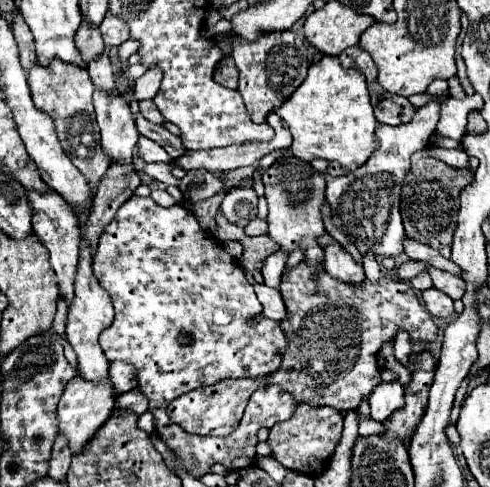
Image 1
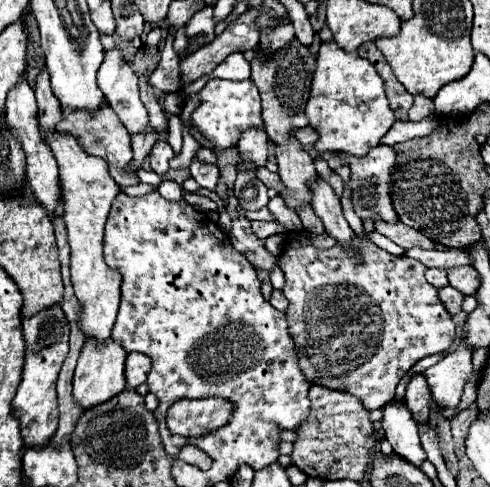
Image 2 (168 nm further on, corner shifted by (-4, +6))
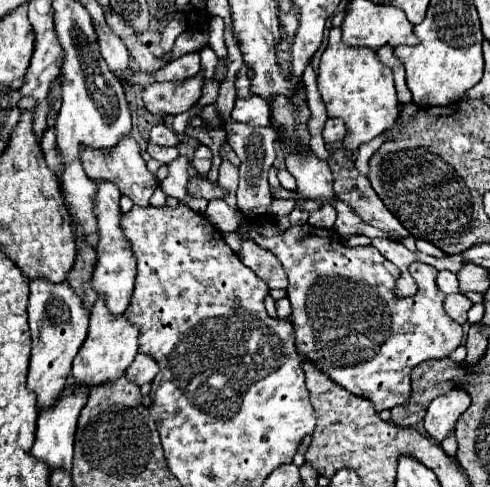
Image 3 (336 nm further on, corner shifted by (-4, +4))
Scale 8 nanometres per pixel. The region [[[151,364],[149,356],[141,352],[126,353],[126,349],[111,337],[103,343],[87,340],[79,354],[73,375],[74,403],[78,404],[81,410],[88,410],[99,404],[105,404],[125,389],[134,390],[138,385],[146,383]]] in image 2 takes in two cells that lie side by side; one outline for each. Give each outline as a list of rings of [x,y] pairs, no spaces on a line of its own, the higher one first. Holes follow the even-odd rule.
[[[110,337],[106,342],[98,343],[87,340],[79,354],[72,380],[72,397],[81,410],[92,409],[105,404],[113,396],[118,396],[126,389],[124,374],[126,349]]]
[[[141,352],[127,353],[124,369],[127,390],[134,390],[138,385],[146,383],[151,364],[152,361],[146,354],[141,354]]]

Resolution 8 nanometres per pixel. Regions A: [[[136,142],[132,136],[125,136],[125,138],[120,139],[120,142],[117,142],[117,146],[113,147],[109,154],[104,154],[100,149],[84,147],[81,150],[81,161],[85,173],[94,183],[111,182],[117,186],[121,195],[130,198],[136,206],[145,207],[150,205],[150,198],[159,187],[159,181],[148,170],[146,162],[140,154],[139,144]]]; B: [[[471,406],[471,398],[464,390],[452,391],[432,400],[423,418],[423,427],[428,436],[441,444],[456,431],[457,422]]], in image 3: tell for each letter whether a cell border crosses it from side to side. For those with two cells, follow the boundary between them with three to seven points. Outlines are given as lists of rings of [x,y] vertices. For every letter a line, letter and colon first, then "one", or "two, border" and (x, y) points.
A: one
B: one

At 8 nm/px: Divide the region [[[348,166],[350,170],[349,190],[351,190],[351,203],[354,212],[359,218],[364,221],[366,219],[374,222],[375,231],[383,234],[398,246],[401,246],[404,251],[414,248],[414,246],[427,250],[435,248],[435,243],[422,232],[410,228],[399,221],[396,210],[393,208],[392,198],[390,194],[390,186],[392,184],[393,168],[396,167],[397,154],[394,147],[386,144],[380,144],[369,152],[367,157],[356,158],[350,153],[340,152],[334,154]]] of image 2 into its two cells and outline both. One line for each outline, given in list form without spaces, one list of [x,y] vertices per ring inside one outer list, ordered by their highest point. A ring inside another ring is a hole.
[[[380,144],[369,152],[367,157],[356,158],[350,153],[340,152],[334,154],[348,166],[350,170],[349,190],[351,190],[351,203],[354,212],[364,221],[366,219],[374,221],[374,217],[379,216],[381,220],[388,223],[397,223],[399,221],[396,210],[393,208],[390,194],[392,184],[393,168],[396,167],[397,154],[394,147],[386,144]]]
[[[379,216],[374,217],[375,231],[383,234],[398,246],[401,246],[404,251],[414,248],[414,246],[427,250],[435,248],[435,243],[428,237],[424,236],[422,232],[410,228],[403,224],[401,221],[397,223],[388,223],[381,220]]]

